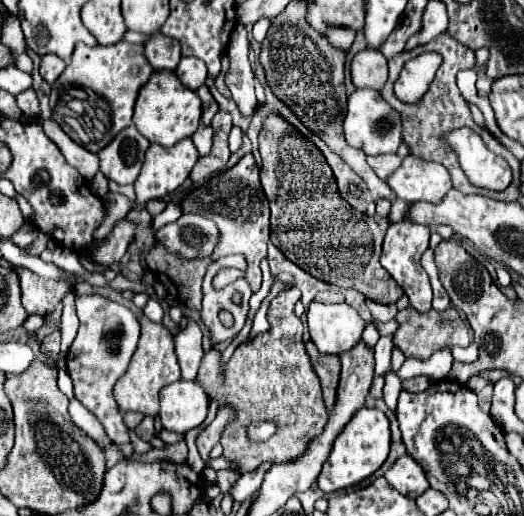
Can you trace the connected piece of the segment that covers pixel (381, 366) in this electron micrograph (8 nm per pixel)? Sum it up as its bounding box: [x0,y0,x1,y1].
[375,336,393,376]

